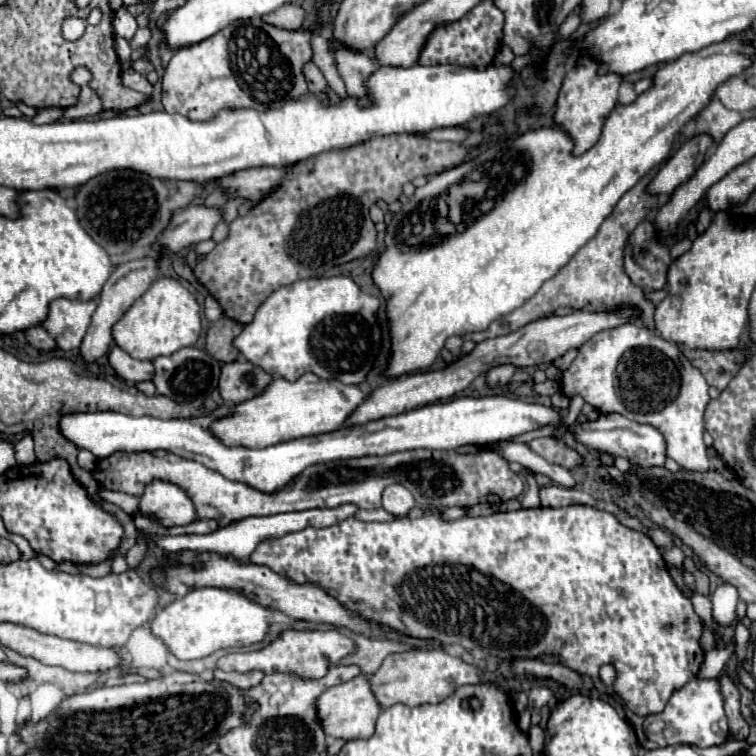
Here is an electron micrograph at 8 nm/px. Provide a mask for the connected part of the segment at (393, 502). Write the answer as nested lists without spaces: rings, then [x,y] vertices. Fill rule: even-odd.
[[[394,483],[392,487],[386,487],[384,489],[384,495],[382,495],[382,507],[388,511],[388,513],[394,513],[394,515],[406,515],[412,507],[414,507],[414,497],[412,493],[406,489],[406,487],[400,487],[400,483]]]

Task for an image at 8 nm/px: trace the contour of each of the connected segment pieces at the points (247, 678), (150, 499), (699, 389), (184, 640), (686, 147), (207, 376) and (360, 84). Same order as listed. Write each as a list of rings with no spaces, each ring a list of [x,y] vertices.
[[[216,669],[214,677],[216,677],[216,679],[220,679],[220,681],[228,681],[228,683],[236,685],[238,689],[246,691],[246,689],[252,689],[252,687],[256,687],[256,685],[262,681],[264,673],[262,673],[262,671],[248,671],[248,673],[230,671],[230,673],[226,673],[226,671],[220,671],[220,669]]]
[[[152,481],[144,487],[138,501],[138,513],[156,519],[162,527],[184,527],[196,521],[194,503],[180,487],[166,481]]]
[[[624,323],[616,329],[600,331],[590,341],[586,341],[578,349],[578,357],[572,365],[562,373],[560,391],[572,399],[580,395],[586,403],[590,403],[600,413],[620,413],[636,423],[648,423],[656,427],[666,439],[666,453],[678,465],[688,471],[710,471],[710,461],[706,455],[706,445],[702,441],[704,433],[704,409],[710,401],[708,383],[702,373],[684,357],[676,343],[670,343],[646,329],[640,323]]]
[[[202,587],[160,609],[150,627],[178,659],[202,659],[218,649],[260,643],[270,629],[270,615],[272,607],[248,599],[238,589]]]
[[[698,133],[692,139],[688,139],[684,145],[680,145],[680,149],[672,155],[672,159],[668,159],[666,165],[660,167],[648,191],[670,195],[676,187],[680,187],[684,181],[688,181],[696,173],[696,169],[702,165],[706,151],[712,143],[714,143],[712,137],[706,133]]]
[[[184,347],[168,357],[156,357],[154,361],[154,377],[152,383],[156,385],[156,393],[164,395],[178,403],[200,403],[206,397],[212,395],[212,391],[218,387],[218,375],[222,363],[212,359],[206,351]]]
[[[336,47],[336,65],[338,73],[346,83],[348,95],[356,95],[356,99],[364,99],[364,79],[376,71],[376,63],[366,53],[356,53],[346,47]]]

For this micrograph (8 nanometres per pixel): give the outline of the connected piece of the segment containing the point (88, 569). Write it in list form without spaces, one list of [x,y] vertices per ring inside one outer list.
[[[110,559],[96,563],[96,565],[78,565],[78,569],[90,577],[104,577],[110,573]]]

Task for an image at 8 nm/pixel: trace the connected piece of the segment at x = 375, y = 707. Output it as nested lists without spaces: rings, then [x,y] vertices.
[[[360,675],[348,683],[330,687],[328,691],[324,691],[324,695],[320,695],[320,699],[316,699],[316,715],[320,715],[320,723],[324,723],[324,733],[328,737],[340,737],[344,741],[368,739],[374,733],[380,711],[382,707],[370,691],[368,675]]]

